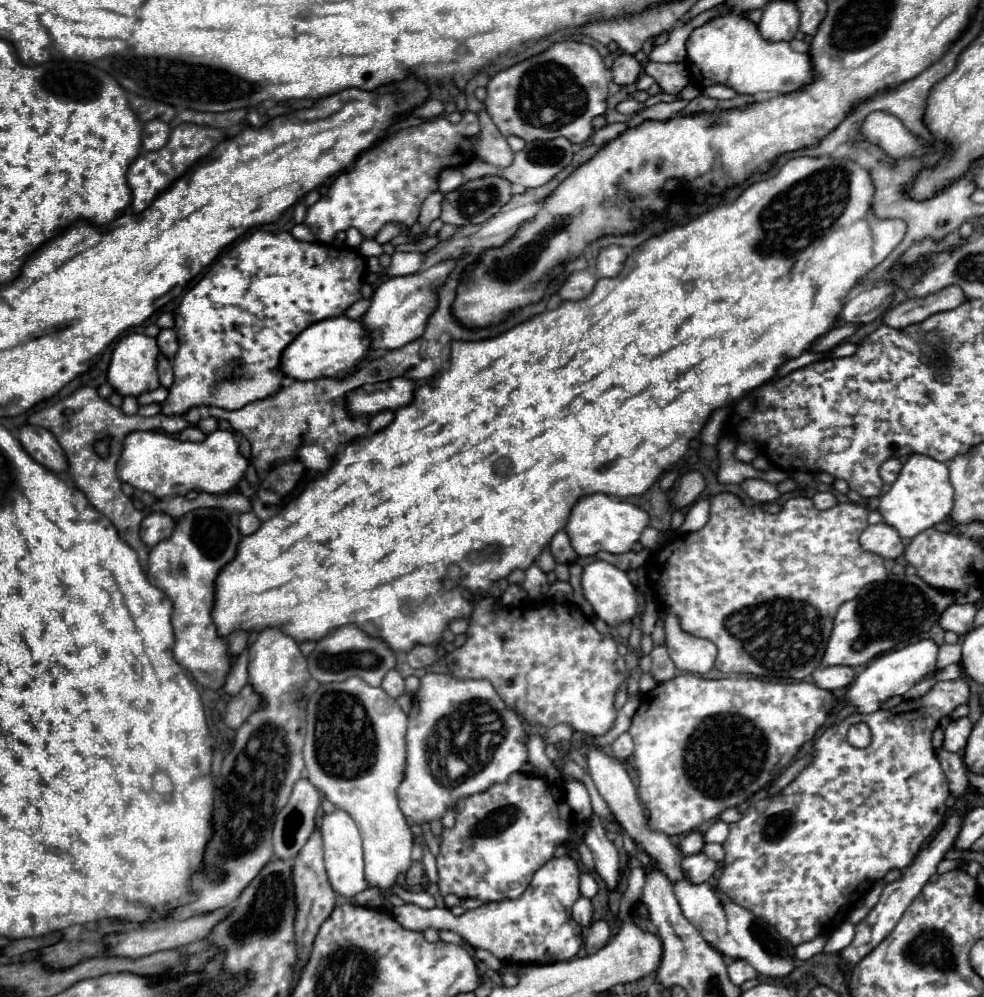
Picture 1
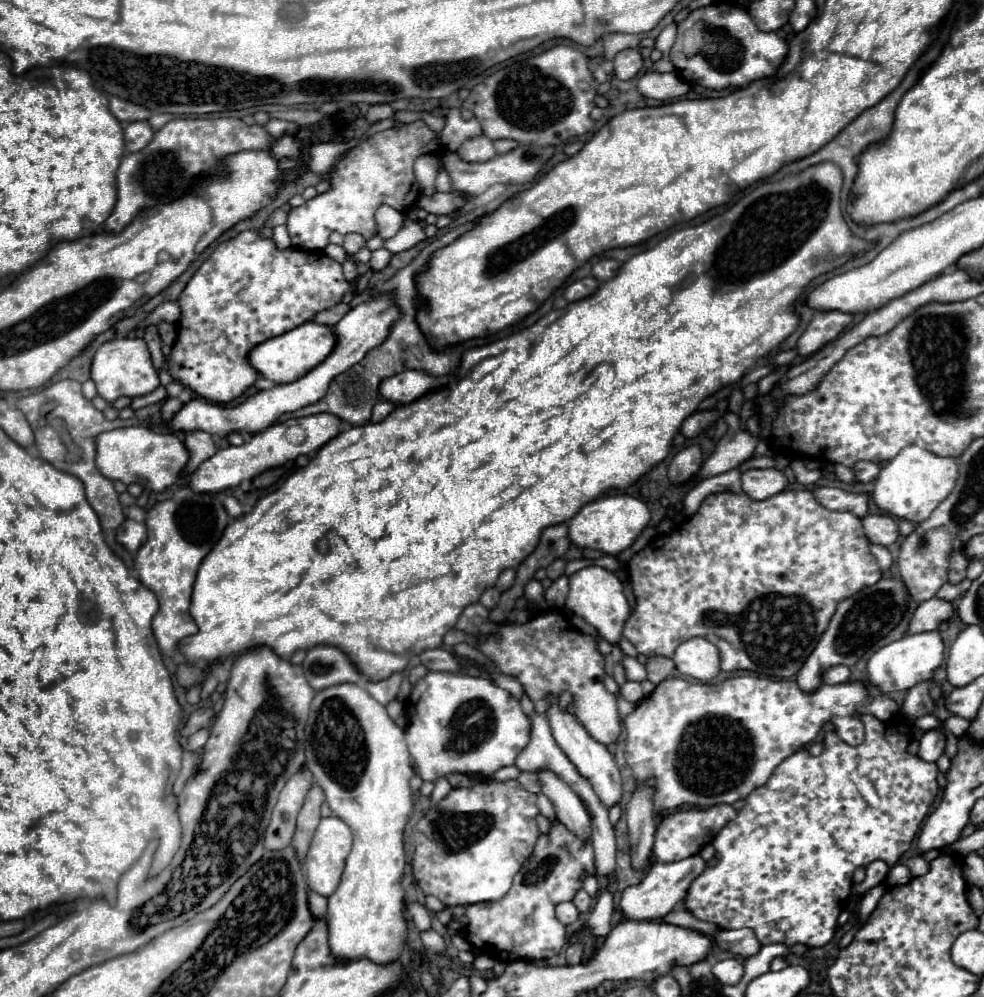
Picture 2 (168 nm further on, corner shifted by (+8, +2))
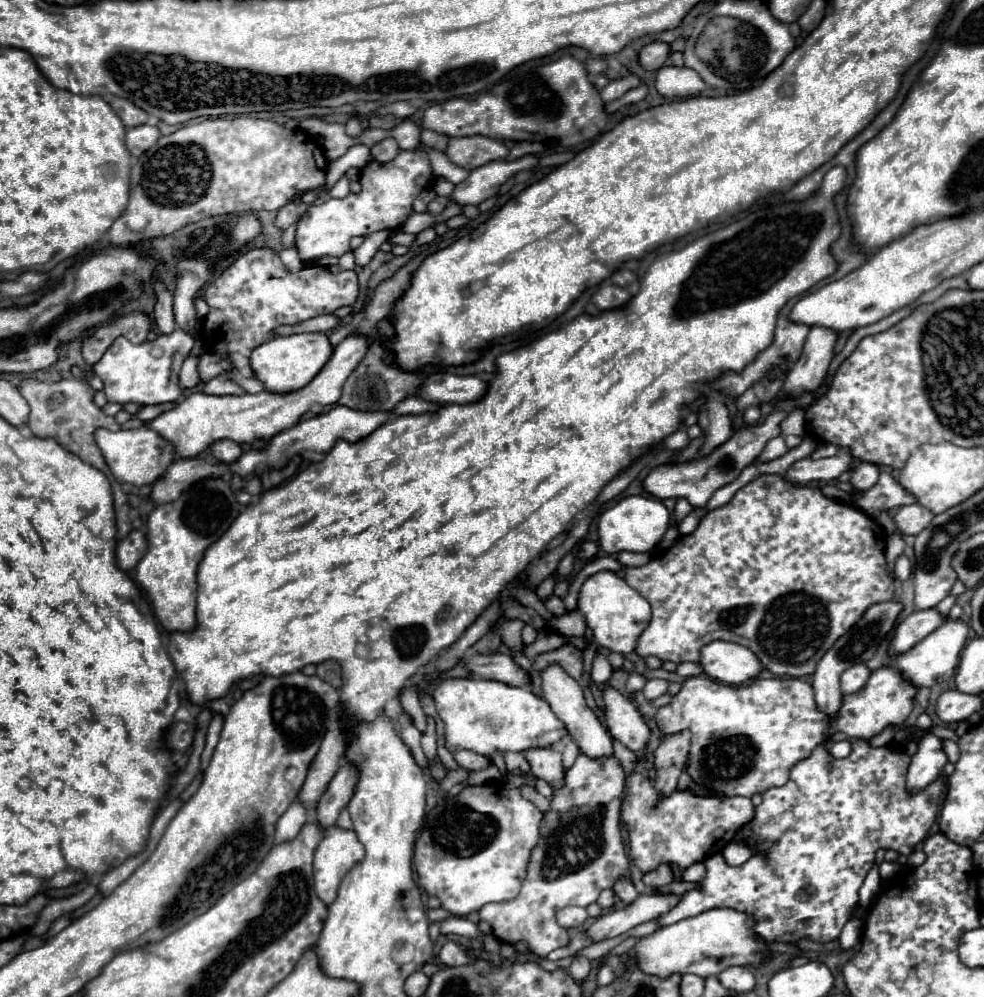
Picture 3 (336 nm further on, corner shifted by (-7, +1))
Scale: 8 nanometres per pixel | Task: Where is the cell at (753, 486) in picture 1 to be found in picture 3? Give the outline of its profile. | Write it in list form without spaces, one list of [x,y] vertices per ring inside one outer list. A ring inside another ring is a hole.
[[[839,449],[837,455],[833,457],[823,457],[823,459],[811,459],[805,457],[797,461],[795,465],[789,467],[785,477],[791,483],[811,483],[811,481],[831,481],[837,479],[843,471],[849,469],[853,463],[853,455],[849,449]]]

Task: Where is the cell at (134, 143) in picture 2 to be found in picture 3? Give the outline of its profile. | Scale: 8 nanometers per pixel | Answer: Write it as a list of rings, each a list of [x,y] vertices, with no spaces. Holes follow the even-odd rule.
[[[139,125],[139,127],[131,127],[127,129],[125,135],[125,145],[129,149],[129,153],[133,157],[141,157],[151,145],[155,145],[155,141],[161,137],[157,127],[151,125]]]

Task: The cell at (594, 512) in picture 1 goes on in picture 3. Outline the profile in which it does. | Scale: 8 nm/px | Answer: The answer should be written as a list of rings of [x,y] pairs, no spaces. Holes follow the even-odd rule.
[[[643,495],[625,497],[615,507],[607,509],[599,519],[599,543],[607,553],[619,553],[619,551],[633,551],[643,553],[651,551],[665,535],[669,527],[669,511],[667,507],[657,501]]]

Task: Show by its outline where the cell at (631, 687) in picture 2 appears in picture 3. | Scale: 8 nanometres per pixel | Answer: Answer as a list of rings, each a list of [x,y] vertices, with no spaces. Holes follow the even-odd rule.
[[[651,679],[643,687],[643,695],[647,699],[655,699],[655,697],[661,697],[663,693],[667,693],[667,689],[669,689],[669,681],[665,681],[665,679]]]

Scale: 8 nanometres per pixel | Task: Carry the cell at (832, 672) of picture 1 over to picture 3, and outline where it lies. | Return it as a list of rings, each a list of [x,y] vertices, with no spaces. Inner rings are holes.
[[[859,663],[859,665],[851,665],[847,671],[841,673],[841,693],[847,695],[847,693],[857,693],[869,679],[871,671]]]

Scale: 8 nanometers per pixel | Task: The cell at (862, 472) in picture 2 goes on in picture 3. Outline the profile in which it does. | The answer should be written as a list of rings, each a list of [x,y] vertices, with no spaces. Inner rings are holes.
[[[861,463],[851,475],[851,485],[857,491],[867,491],[871,489],[871,485],[875,485],[877,479],[879,479],[879,469],[871,463]]]

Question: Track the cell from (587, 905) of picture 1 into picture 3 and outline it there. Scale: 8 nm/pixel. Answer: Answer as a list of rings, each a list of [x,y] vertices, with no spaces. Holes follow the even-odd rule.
[[[563,907],[557,911],[557,923],[565,929],[569,927],[583,927],[587,923],[589,915],[583,907]]]

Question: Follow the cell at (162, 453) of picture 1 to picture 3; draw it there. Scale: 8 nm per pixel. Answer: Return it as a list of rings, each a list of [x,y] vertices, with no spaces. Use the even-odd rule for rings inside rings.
[[[139,427],[139,429],[131,429],[131,431],[107,431],[107,429],[97,429],[95,431],[95,441],[97,447],[101,449],[113,477],[119,483],[131,483],[131,485],[151,485],[151,481],[155,481],[155,477],[159,477],[159,473],[163,473],[163,469],[167,469],[167,465],[171,465],[171,461],[175,459],[173,453],[173,445],[163,441],[155,431],[147,429],[147,427]]]

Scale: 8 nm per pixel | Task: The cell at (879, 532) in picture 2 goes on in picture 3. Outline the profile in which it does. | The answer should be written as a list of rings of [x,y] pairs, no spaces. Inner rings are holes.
[[[903,505],[895,513],[895,525],[903,535],[919,535],[935,515],[923,505]]]

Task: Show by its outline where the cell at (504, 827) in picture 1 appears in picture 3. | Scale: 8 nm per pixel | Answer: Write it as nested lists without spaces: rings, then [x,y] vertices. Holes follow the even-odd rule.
[[[495,785],[465,787],[459,795],[435,805],[425,819],[425,827],[421,829],[415,841],[413,855],[419,885],[425,889],[427,895],[437,897],[445,911],[457,917],[465,917],[473,911],[479,911],[487,903],[515,899],[527,873],[531,849],[539,839],[541,817],[543,813],[531,801],[523,799],[519,789],[497,789]]]

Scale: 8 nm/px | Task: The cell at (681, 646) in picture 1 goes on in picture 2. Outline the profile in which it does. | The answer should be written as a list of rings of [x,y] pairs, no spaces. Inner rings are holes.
[[[690,638],[682,642],[676,648],[672,660],[680,674],[692,676],[702,682],[712,680],[720,672],[718,648],[706,638]]]

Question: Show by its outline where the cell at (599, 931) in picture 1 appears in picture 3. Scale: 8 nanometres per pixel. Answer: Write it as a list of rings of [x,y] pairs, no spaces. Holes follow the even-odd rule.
[[[575,957],[569,967],[571,977],[577,981],[583,981],[589,975],[589,971],[591,971],[591,961],[587,957]]]

